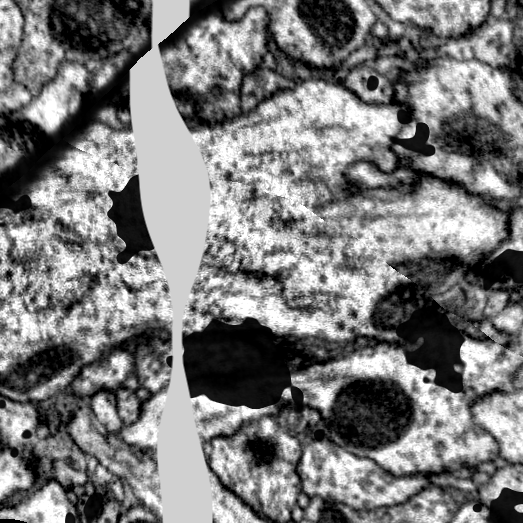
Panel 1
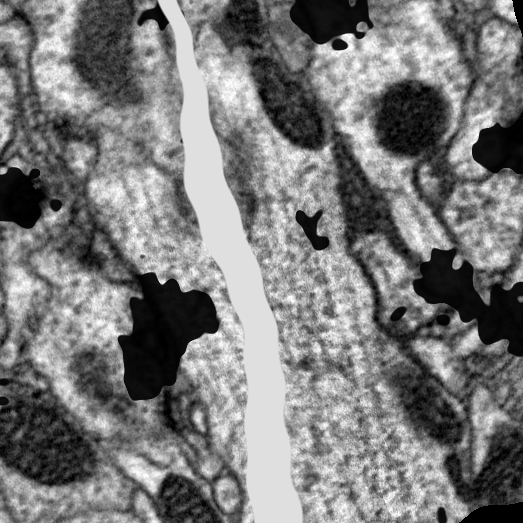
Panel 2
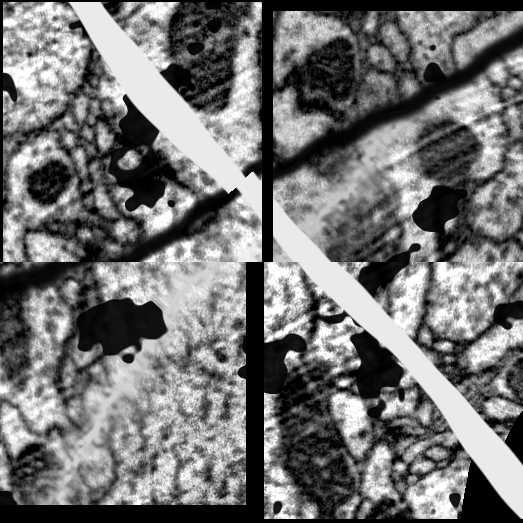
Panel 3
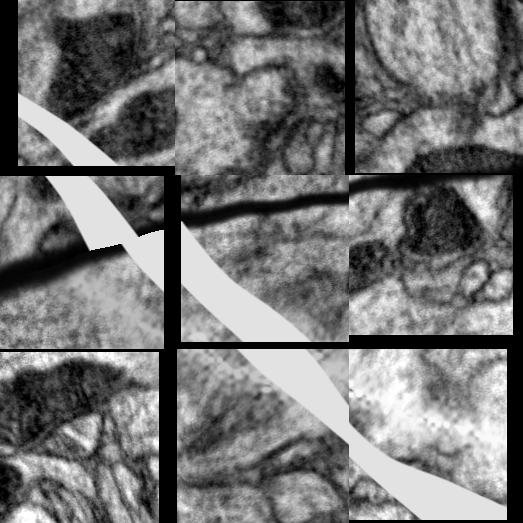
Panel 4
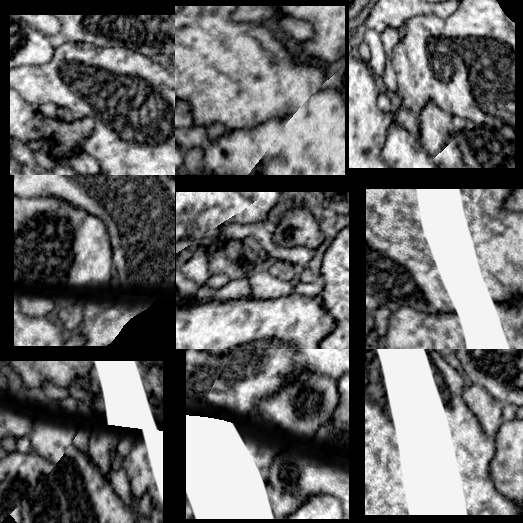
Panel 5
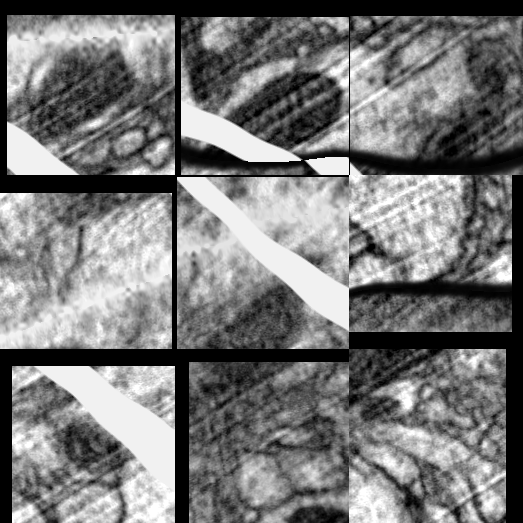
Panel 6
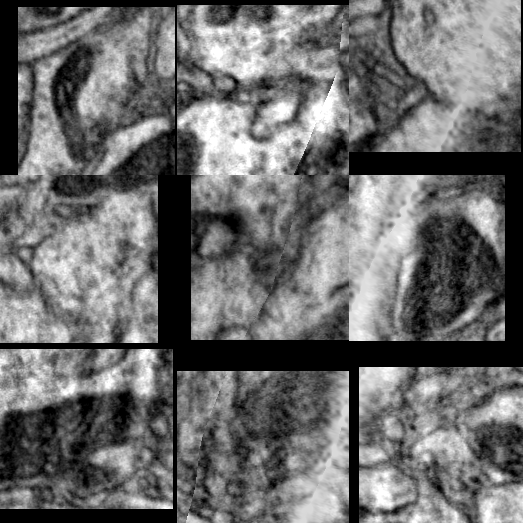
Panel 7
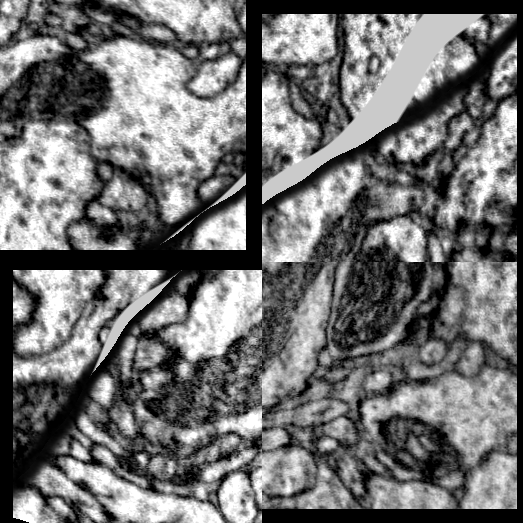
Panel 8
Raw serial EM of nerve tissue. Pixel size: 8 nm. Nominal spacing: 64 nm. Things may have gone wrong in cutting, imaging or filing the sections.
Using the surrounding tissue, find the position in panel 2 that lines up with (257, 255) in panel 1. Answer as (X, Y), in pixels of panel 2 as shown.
(286, 267)

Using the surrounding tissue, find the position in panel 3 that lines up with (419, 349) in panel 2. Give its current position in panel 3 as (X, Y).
(332, 396)

